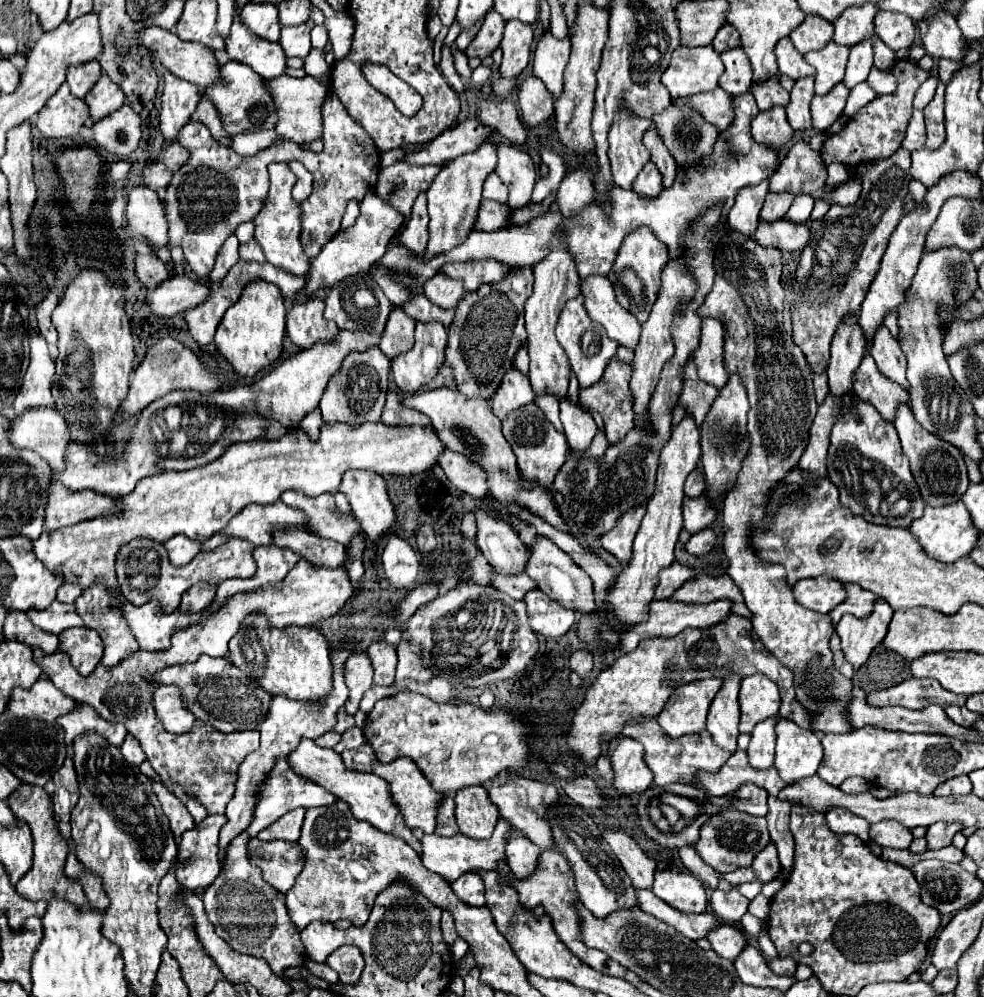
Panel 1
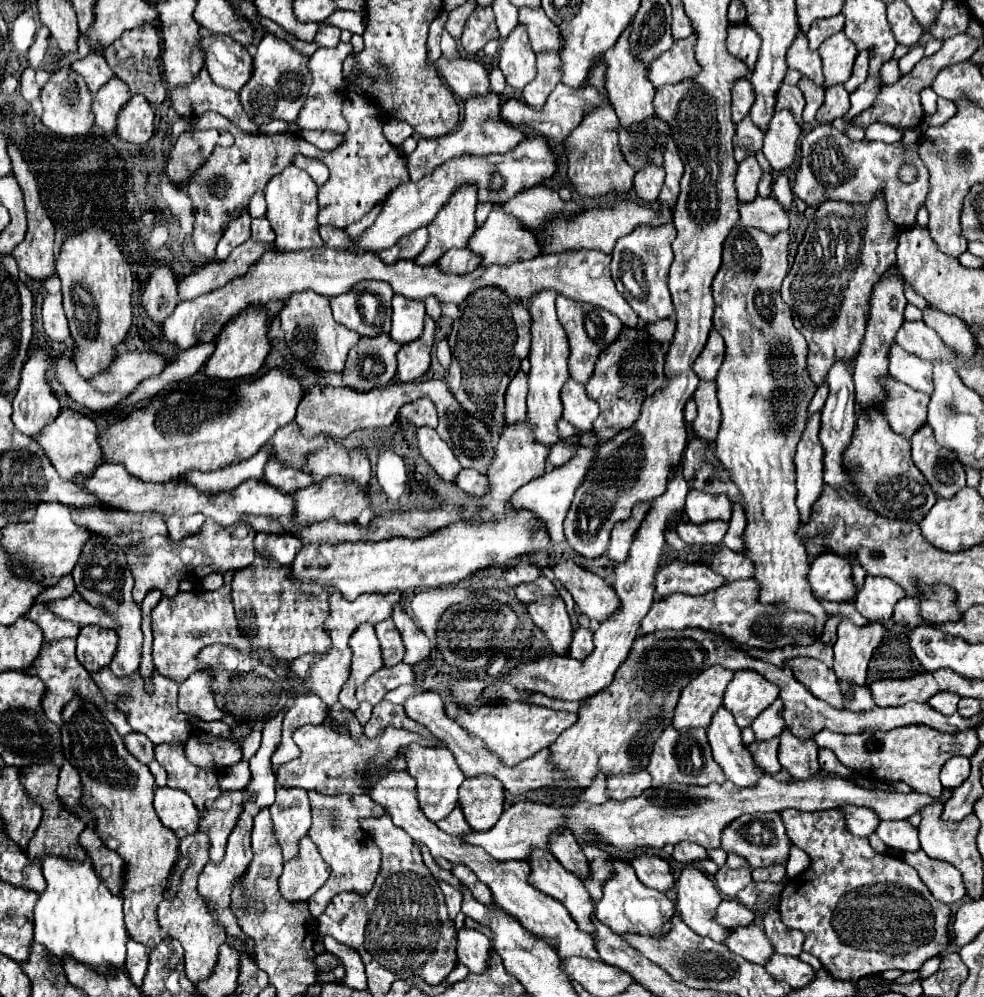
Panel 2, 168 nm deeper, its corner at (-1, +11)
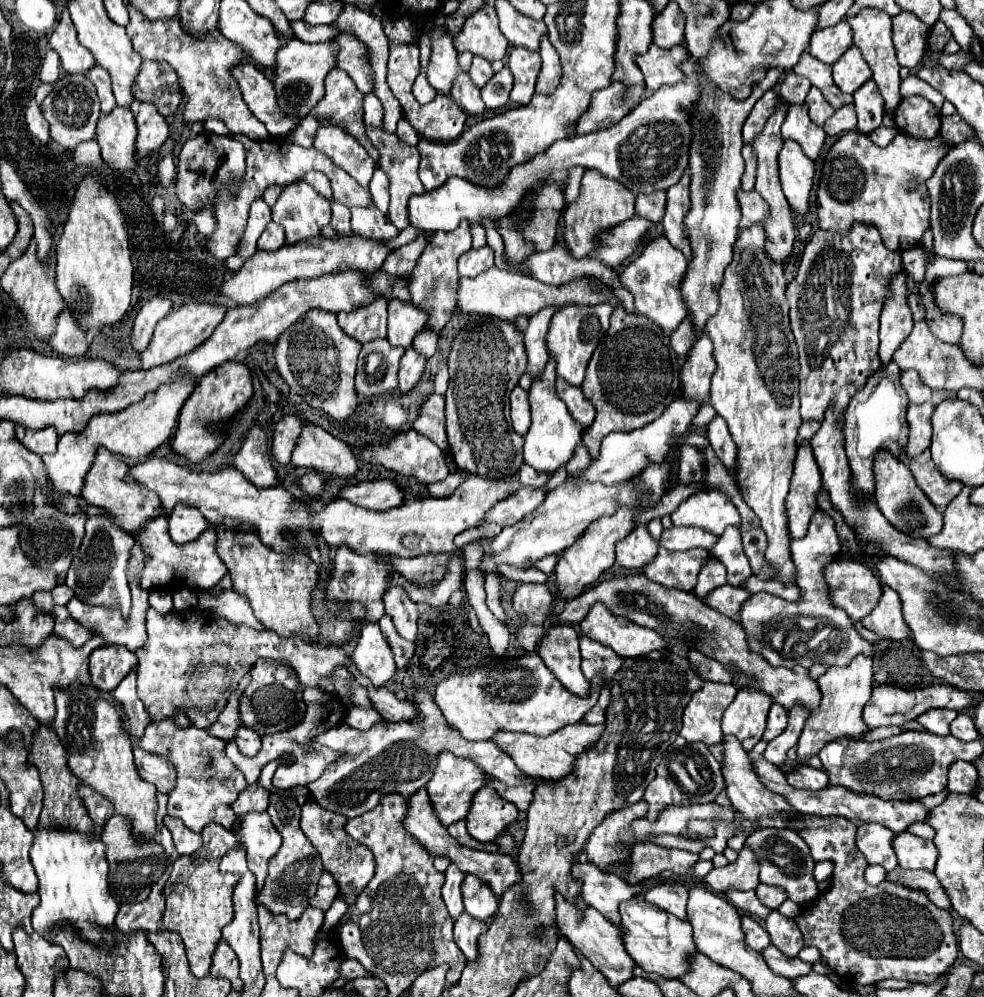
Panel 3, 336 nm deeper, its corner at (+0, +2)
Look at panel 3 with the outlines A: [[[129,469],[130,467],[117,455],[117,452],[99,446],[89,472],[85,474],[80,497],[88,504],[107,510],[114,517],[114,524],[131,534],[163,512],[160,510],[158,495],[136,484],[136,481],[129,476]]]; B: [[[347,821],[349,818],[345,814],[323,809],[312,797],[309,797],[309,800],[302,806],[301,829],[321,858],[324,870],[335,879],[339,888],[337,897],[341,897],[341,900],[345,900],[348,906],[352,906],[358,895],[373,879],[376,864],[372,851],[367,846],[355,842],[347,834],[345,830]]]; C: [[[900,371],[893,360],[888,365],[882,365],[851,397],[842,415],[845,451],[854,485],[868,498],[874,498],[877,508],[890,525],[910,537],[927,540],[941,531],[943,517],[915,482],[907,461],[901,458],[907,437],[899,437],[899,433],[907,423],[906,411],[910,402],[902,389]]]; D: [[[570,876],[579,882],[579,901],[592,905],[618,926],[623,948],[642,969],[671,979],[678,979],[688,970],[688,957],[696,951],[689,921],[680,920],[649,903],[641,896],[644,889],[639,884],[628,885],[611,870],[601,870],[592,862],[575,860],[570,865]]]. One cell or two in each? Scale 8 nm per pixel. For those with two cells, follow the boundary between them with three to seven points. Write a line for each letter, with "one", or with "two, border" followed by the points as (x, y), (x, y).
A: one
B: one
C: two, border (900, 457), (884, 448), (873, 456), (872, 497)
D: two, border (640, 895), (635, 893), (617, 906), (618, 925)

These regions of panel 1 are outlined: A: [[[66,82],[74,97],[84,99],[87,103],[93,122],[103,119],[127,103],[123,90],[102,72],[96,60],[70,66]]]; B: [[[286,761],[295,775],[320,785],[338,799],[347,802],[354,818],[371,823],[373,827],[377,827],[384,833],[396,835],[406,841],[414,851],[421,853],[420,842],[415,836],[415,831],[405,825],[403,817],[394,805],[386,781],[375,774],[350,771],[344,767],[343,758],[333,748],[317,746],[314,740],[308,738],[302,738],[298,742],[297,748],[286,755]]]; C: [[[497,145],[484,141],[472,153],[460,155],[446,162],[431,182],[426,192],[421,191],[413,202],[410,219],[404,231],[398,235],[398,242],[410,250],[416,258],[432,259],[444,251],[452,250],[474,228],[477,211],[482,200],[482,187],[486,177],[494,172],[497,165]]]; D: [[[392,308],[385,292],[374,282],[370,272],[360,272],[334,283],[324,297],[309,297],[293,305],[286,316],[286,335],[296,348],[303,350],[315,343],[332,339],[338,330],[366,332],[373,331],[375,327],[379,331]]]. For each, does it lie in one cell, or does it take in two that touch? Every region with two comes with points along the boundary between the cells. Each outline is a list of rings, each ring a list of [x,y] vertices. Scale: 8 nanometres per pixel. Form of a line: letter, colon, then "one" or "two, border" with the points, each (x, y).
A: two, border (102, 72), (92, 85), (84, 98)
B: one
C: two, border (426, 192), (428, 239), (423, 256)
D: two, border (323, 297), (323, 316), (327, 320), (332, 321), (338, 329)

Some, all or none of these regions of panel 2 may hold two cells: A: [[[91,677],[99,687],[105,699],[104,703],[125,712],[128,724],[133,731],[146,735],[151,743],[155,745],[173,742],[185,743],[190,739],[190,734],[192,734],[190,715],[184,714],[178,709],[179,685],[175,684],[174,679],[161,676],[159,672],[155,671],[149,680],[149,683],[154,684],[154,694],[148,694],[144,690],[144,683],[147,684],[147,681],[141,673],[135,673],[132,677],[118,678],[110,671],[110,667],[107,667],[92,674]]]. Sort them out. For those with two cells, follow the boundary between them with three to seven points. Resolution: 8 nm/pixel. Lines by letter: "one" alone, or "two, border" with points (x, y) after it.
A: one

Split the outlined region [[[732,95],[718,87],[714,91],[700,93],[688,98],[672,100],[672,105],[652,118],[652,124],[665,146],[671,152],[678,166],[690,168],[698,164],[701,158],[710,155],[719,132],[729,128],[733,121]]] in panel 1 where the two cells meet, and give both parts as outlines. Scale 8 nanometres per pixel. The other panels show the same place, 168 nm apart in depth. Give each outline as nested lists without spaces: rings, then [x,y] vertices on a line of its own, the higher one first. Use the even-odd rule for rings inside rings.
[[[718,87],[714,91],[700,93],[688,98],[677,98],[672,100],[675,107],[690,107],[697,111],[704,121],[714,125],[722,132],[729,128],[733,121],[732,95]]]
[[[670,105],[663,112],[658,112],[652,118],[652,124],[656,127],[659,136],[664,139],[665,146],[671,152],[676,164],[684,168],[690,168],[698,164],[704,156],[710,155],[720,132],[714,125],[704,121],[697,111],[693,111],[690,107],[679,108],[675,105]]]

